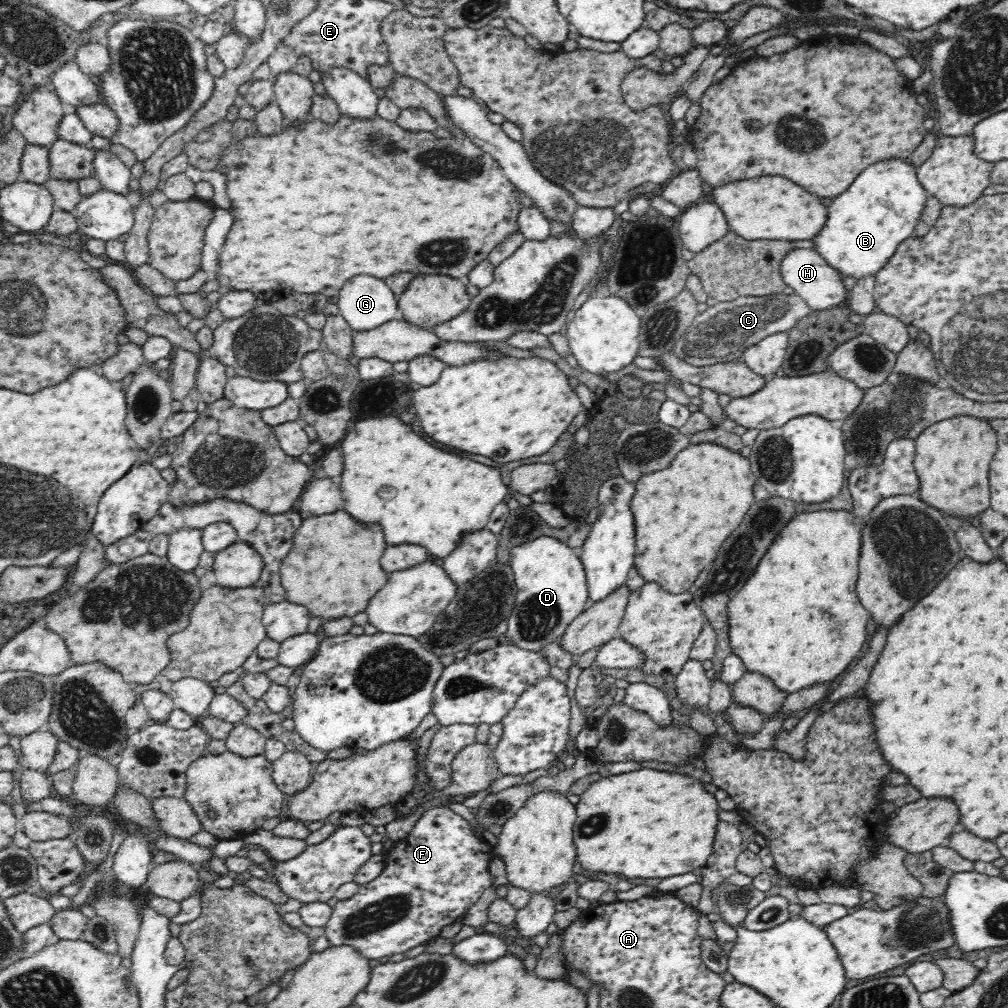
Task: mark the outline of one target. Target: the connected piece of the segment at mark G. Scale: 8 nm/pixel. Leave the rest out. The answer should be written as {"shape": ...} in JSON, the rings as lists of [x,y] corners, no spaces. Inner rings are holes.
{"shape":[[[356,276],[338,295],[339,314],[355,331],[369,331],[400,318],[392,289],[374,276]]]}

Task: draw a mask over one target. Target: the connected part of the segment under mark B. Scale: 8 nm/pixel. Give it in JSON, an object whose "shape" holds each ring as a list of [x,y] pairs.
{"shape":[[[890,159],[887,161],[880,161],[874,163],[873,165],[868,165],[868,168],[865,168],[857,177],[856,180],[853,180],[853,183],[848,187],[846,192],[843,192],[840,196],[836,197],[836,200],[830,204],[827,208],[828,214],[826,214],[826,222],[824,222],[824,226],[814,238],[812,238],[814,247],[813,250],[820,253],[820,256],[824,257],[824,260],[832,267],[838,271],[840,276],[850,276],[855,278],[856,280],[861,279],[862,277],[874,277],[877,275],[877,272],[889,262],[892,255],[898,250],[898,246],[904,243],[908,237],[913,235],[914,229],[918,224],[920,215],[924,210],[924,205],[928,200],[928,193],[926,193],[926,189],[922,187],[920,181],[918,181],[918,177],[916,177],[917,169],[914,168],[914,165],[910,164],[909,161],[902,161],[900,159]]]}

